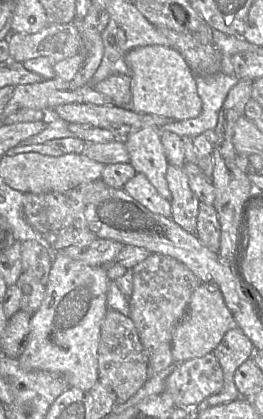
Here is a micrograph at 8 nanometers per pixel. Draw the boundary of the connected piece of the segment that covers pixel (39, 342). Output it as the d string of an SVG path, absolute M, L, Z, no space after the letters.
M56 251L46 295L32 315L28 341L18 358L21 366L62 375L68 386L90 392L99 380L98 348L110 282L105 266L89 266Z

